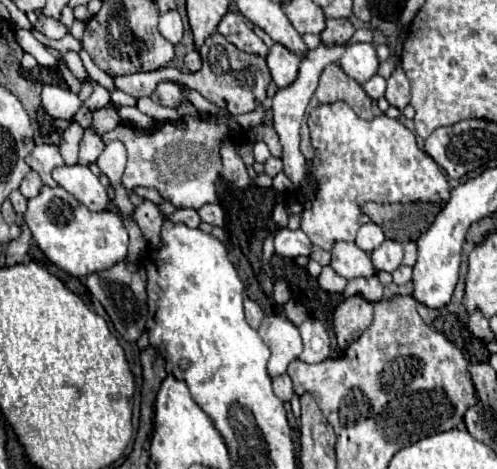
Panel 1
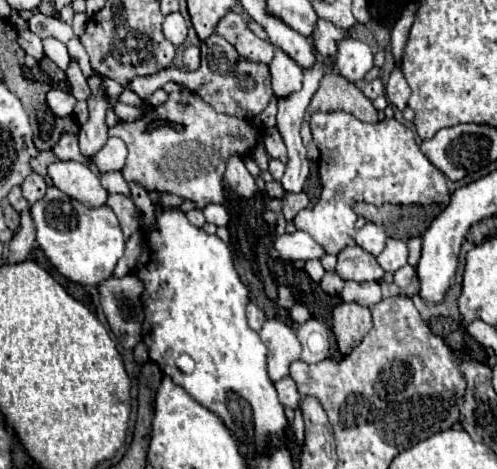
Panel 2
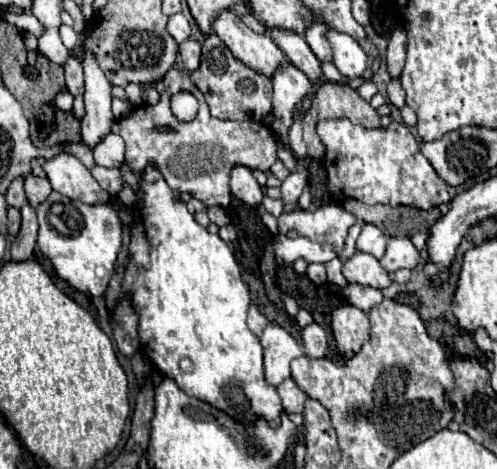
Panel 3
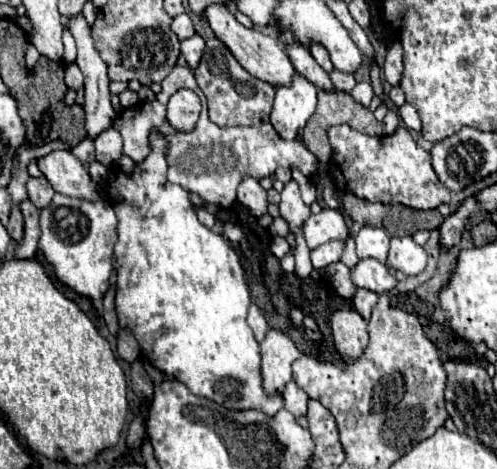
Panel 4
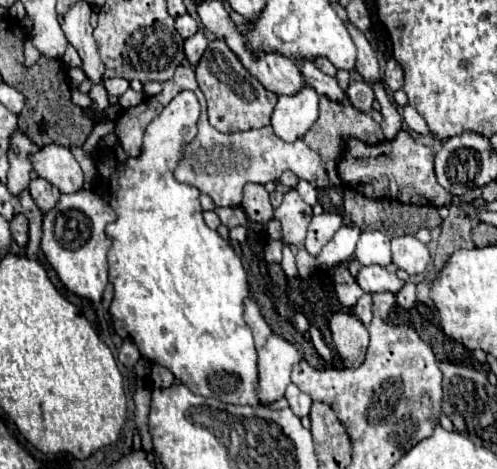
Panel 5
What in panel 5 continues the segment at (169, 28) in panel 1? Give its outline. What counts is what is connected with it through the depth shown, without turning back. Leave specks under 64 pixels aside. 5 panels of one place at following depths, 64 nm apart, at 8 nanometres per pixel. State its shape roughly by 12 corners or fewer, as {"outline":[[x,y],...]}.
{"outline":[[190,14],[176,20],[176,30],[182,38],[198,32],[198,24]]}

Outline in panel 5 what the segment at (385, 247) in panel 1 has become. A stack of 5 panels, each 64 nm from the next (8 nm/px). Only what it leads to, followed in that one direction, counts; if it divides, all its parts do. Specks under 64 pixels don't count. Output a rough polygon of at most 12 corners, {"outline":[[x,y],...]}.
{"outline":[[414,236],[392,238],[392,262],[410,276],[430,264]]}

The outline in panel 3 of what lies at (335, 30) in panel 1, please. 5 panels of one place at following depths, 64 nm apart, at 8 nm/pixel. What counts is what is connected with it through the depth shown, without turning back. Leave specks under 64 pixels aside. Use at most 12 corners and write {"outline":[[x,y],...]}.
{"outline":[[314,22],[304,34],[322,64],[332,62],[326,24]]}

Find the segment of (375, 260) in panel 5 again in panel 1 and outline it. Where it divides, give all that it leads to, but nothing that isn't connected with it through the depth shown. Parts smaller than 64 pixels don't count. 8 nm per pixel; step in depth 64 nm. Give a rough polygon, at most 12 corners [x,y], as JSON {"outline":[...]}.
{"outline":[[374,222],[360,226],[356,244],[374,252],[386,240]]}

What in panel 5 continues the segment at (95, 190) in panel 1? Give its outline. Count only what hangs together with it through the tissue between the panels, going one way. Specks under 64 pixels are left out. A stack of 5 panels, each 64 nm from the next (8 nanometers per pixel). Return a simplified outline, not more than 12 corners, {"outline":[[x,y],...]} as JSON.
{"outline":[[46,144],[32,154],[34,172],[72,194],[84,176],[72,152]]}

